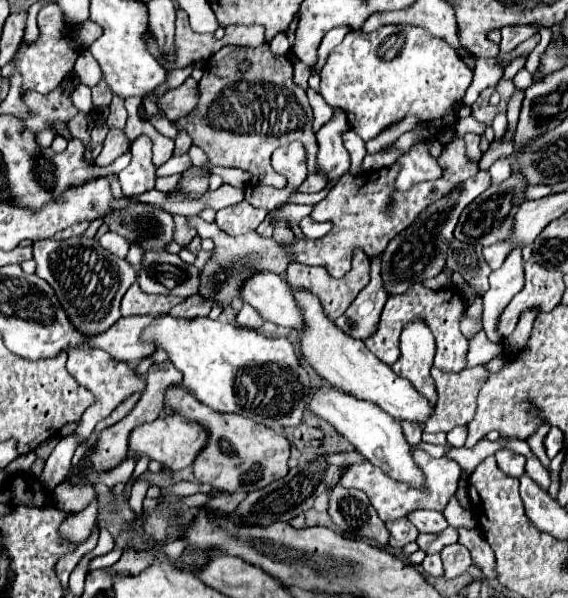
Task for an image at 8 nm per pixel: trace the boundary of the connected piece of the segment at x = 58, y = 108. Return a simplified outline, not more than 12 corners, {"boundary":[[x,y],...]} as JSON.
{"boundary":[[60,87],[48,95],[24,93],[32,109],[24,123],[32,131],[54,129],[48,121],[68,123],[78,113]]}

